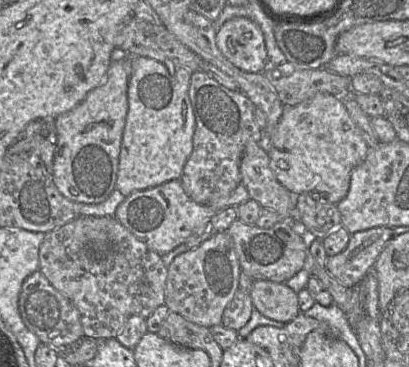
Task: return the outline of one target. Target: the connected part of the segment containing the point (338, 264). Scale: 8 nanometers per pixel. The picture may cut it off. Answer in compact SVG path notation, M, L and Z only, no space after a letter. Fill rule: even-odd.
M383 226L355 232L342 252L327 256L325 268L342 286L357 287L393 237L393 228Z

